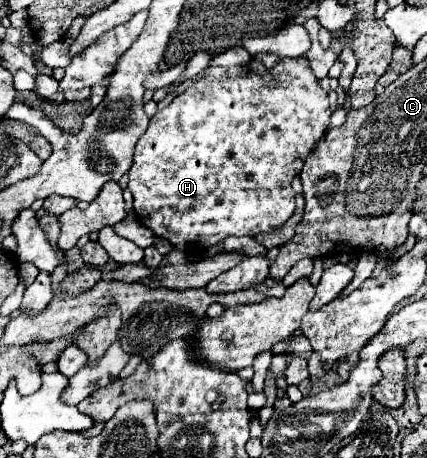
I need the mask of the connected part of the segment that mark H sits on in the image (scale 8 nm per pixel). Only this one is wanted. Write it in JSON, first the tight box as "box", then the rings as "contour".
{"box":[128,59,330,251],"contour":[[[286,59],[278,63],[272,71],[264,69],[260,63],[252,61],[248,67],[210,67],[210,73],[196,81],[190,89],[186,89],[182,95],[178,95],[166,109],[158,111],[150,119],[148,131],[138,139],[136,153],[134,153],[134,165],[128,171],[128,189],[134,195],[134,213],[138,221],[152,229],[156,237],[168,239],[176,249],[188,251],[188,249],[206,249],[216,243],[220,243],[228,235],[248,235],[256,237],[258,233],[268,233],[272,229],[278,229],[284,225],[290,215],[294,213],[294,189],[290,187],[292,179],[302,171],[302,165],[306,161],[306,155],[314,149],[314,145],[320,141],[320,137],[326,133],[328,123],[330,123],[330,103],[328,103],[328,93],[322,91],[318,79],[310,71],[304,59]]]}

